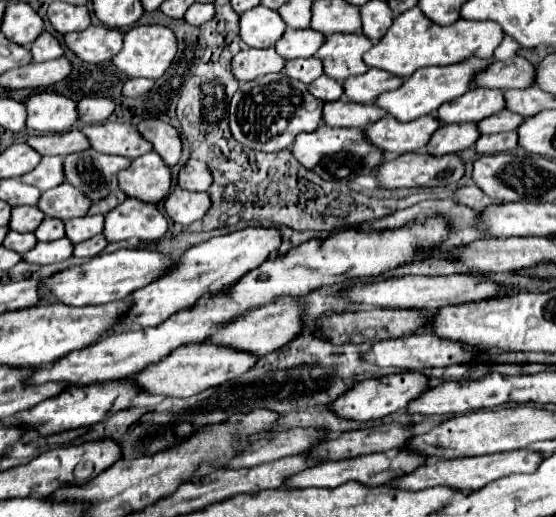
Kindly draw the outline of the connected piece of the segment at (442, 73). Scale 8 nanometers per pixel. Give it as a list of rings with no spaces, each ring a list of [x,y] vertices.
[[[468,58],[468,62],[456,62],[456,66],[428,66],[428,70],[416,70],[416,74],[412,74],[412,78],[408,78],[398,90],[380,94],[376,106],[384,108],[400,122],[412,122],[420,116],[434,114],[444,102],[452,102],[460,98],[460,94],[466,94],[472,88],[472,74],[484,66],[490,66],[492,62],[496,62],[496,58]]]

